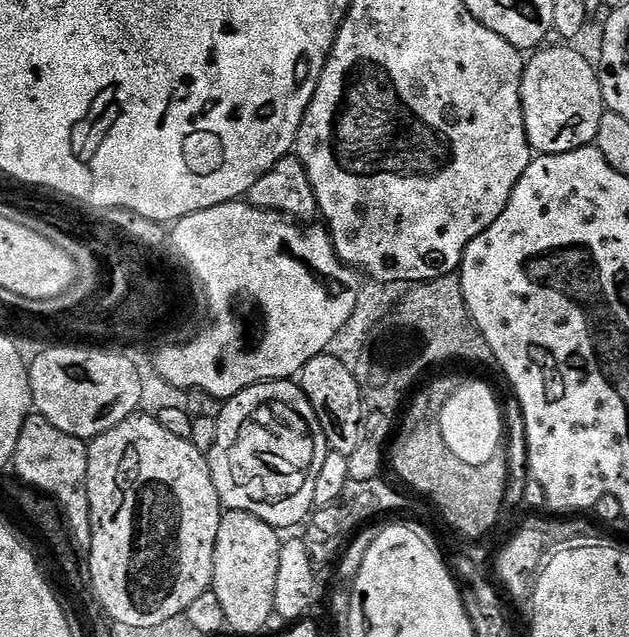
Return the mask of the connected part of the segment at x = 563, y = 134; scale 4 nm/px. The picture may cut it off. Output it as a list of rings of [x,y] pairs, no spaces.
[[[572,47],[549,48],[542,48],[528,58],[521,80],[529,147],[541,155],[566,153],[594,144],[599,135],[599,119],[607,112],[596,68],[577,55]]]

